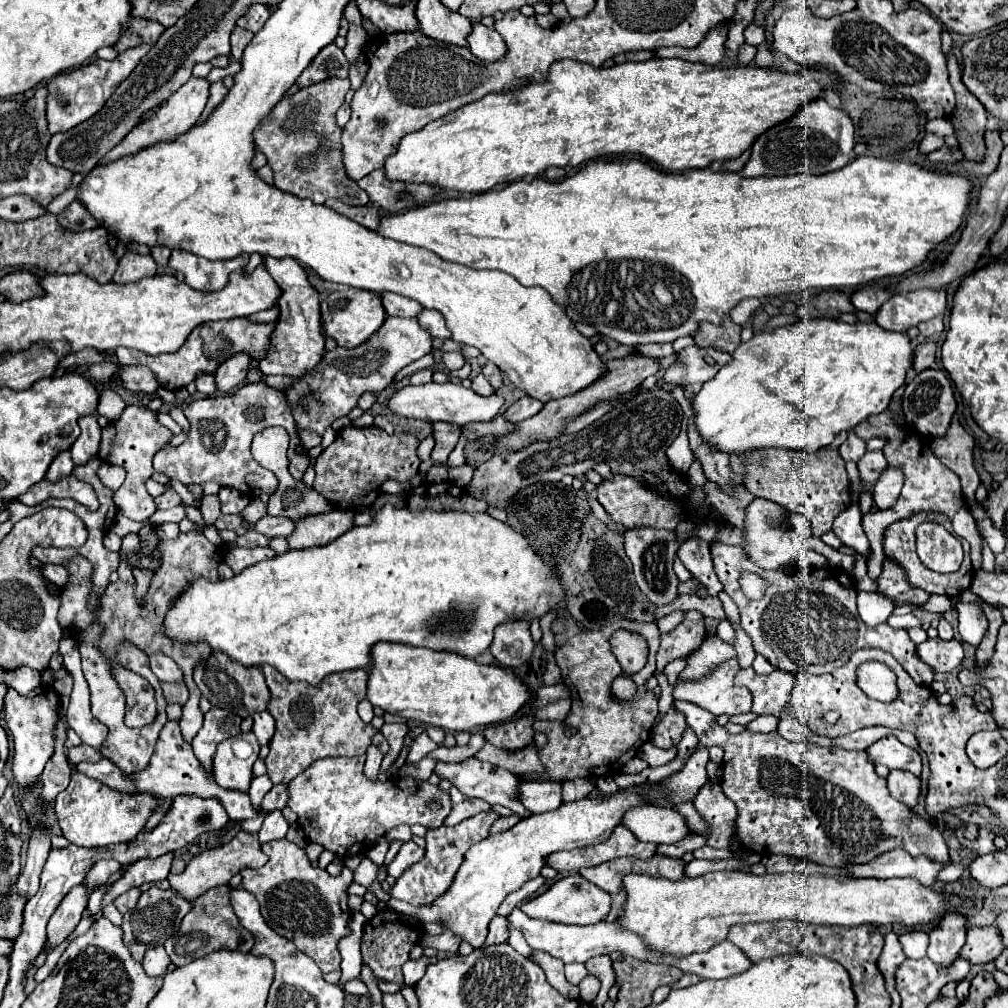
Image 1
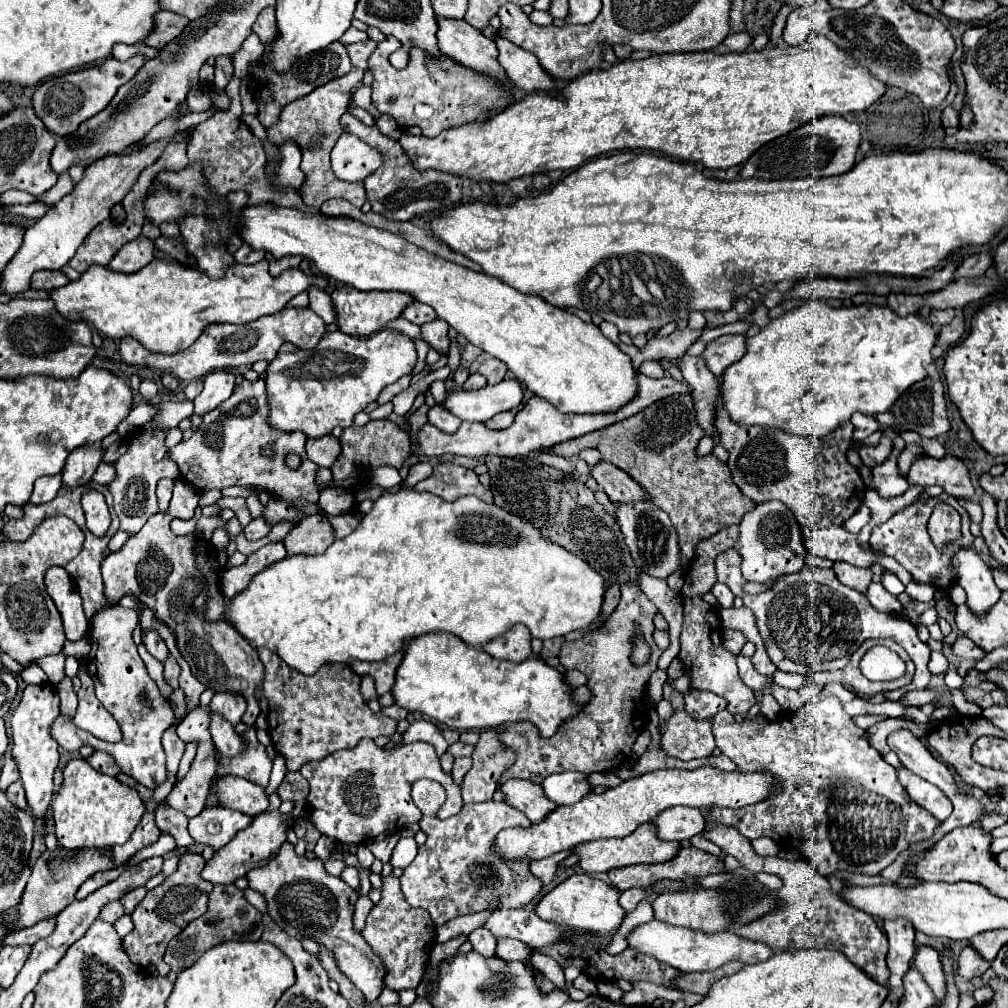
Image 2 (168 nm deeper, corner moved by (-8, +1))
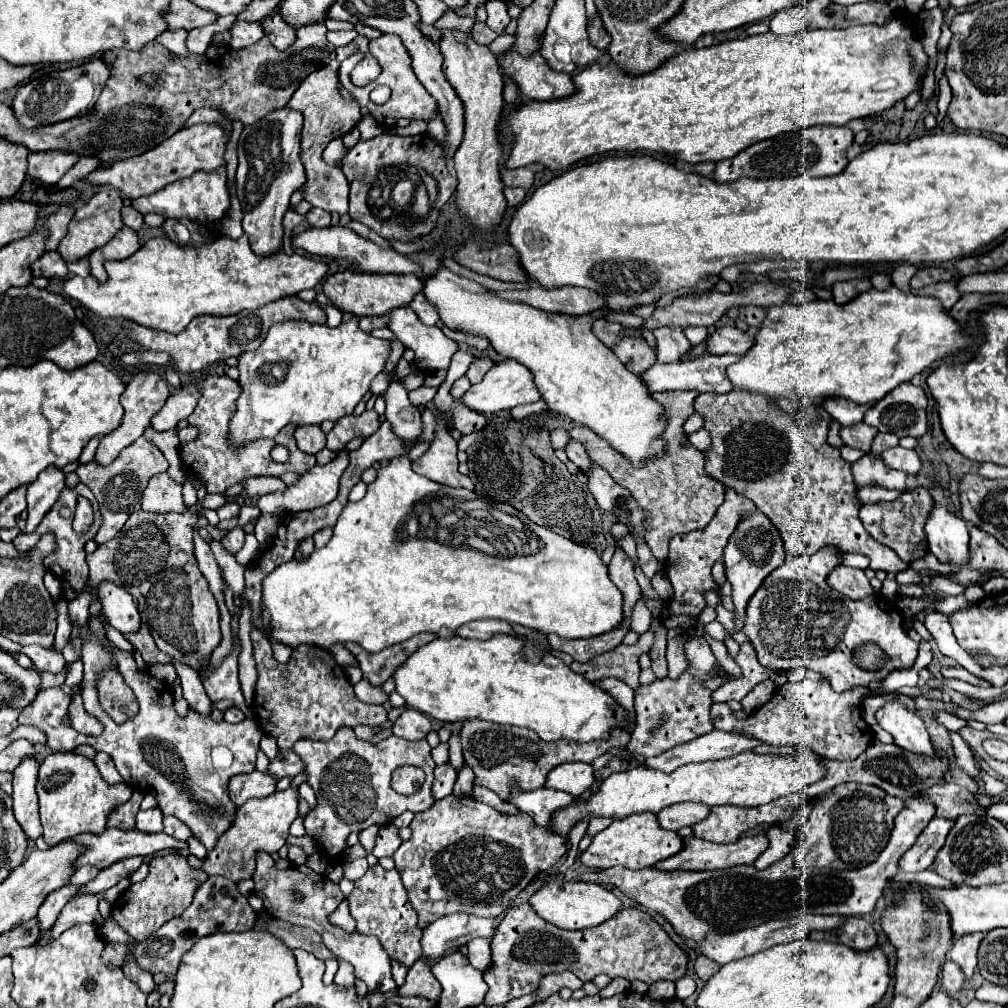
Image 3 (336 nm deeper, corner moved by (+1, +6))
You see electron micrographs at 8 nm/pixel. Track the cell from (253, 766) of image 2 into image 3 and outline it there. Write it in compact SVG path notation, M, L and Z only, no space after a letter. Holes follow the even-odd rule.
M90 619L88 641L82 643L82 663L84 711L88 711L88 715L96 715L96 719L100 719L100 723L104 725L104 731L99 736L76 733L72 727L66 727L62 723L62 715L68 711L68 695L59 687L42 689L36 699L26 709L22 709L18 723L44 729L48 735L48 747L52 751L72 751L74 747L87 744L97 752L108 753L126 783L134 783L142 791L152 793L164 815L178 817L192 829L194 837L200 839L200 843L208 851L212 851L218 837L232 825L238 811L238 807L228 797L230 777L248 773L256 765L258 743L262 737L258 721L244 719L236 725L230 725L226 721L218 723L192 709L184 717L178 715L174 709L170 685L160 685L160 679L152 677L146 671L140 671L132 653L116 649L112 653L112 659L108 661L104 625L98 619ZM116 665L140 703L138 715L126 723L114 723L106 715L106 711L102 711L96 695L96 679L104 669Z

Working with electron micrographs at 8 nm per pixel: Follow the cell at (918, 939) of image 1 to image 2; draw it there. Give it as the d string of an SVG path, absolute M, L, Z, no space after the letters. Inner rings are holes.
M917 946L913 966L919 972L923 972L927 984L933 988L937 996L937 1002L941 1002L941 998L945 996L945 976L943 976L943 968L939 962L937 950L933 950L931 946Z

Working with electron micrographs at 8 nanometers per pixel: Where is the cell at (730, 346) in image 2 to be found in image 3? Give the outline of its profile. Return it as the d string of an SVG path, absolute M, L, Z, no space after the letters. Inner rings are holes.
M722 327L714 335L710 335L706 343L708 353L712 355L726 355L726 353L744 355L754 345L754 339L748 333L738 331L736 327Z

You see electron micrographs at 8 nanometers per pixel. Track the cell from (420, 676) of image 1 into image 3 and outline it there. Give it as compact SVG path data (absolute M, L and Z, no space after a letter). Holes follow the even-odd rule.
M494 635L486 641L470 641L464 637L434 639L412 653L404 665L394 673L396 691L406 699L406 705L426 713L438 721L466 721L484 719L492 723L508 723L536 731L544 741L568 739L576 743L602 741L608 739L614 729L626 729L628 711L598 685L586 681L582 675L574 673L562 659L554 657L548 649L534 639L520 639L516 635Z

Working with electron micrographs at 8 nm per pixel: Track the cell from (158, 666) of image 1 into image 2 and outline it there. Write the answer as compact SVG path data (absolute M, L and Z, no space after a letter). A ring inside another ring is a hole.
M149 630L149 632L143 634L143 642L145 642L149 654L155 656L161 664L165 664L165 660L169 658L169 650L167 650L165 642L159 638L159 634L155 630Z

